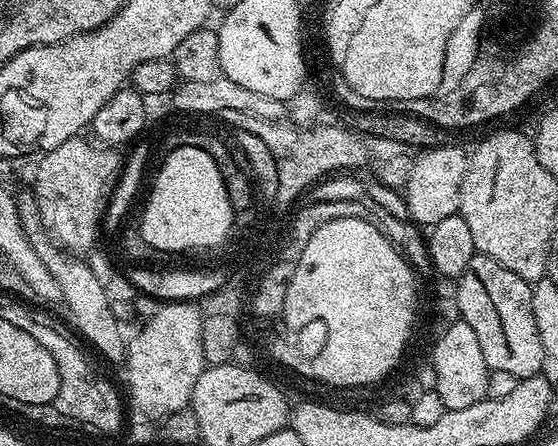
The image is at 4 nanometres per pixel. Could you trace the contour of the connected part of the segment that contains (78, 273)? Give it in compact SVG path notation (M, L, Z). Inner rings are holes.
M28 198L26 201L21 201L19 216L24 234L27 235L36 253L40 256L41 262L55 278L62 295L61 303L70 311L70 320L78 327L79 334L104 359L125 361L128 340L127 337L122 337L122 332L118 329L120 317L114 312L114 305L108 295L108 289L101 285L100 280L93 274L85 259L63 250L51 239L42 223L42 215L38 212L37 203L33 199Z

